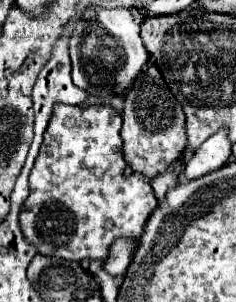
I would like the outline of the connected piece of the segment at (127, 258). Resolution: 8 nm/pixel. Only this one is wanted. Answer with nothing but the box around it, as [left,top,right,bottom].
[105,239,139,277]

